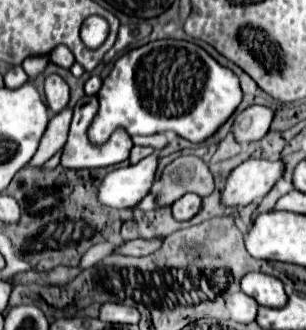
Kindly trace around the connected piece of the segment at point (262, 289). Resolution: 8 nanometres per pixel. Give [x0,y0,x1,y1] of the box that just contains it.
[242,273,288,307]

